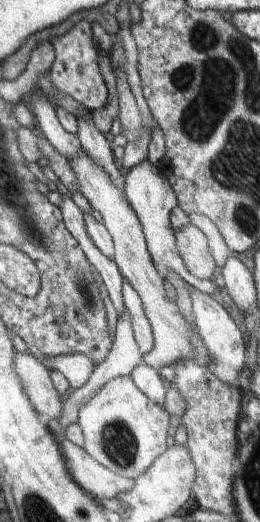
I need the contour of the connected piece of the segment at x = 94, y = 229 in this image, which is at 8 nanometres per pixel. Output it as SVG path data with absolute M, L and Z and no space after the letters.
M68 189L70 195L72 195L72 201L76 207L80 207L84 213L82 213L82 219L84 219L84 229L86 229L86 235L90 237L92 245L98 249L100 255L104 255L106 259L114 259L114 245L112 245L112 239L108 235L108 231L104 229L104 225L100 221L94 221L94 217L90 215L92 207L86 203L86 199L76 191L76 189Z

